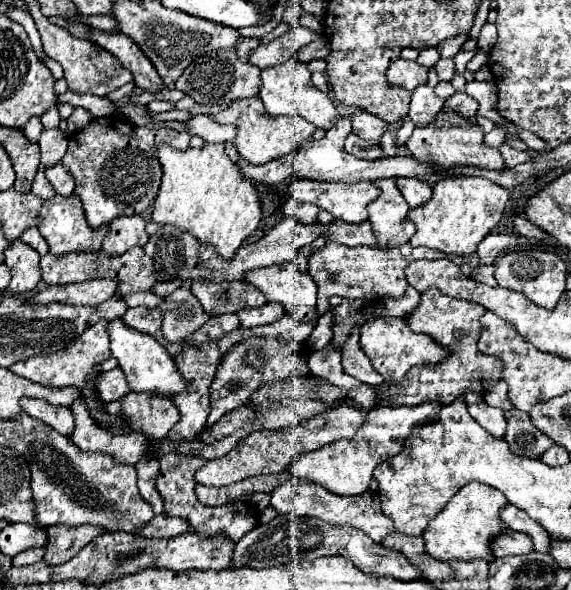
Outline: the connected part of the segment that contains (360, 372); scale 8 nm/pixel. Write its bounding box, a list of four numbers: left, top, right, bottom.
[341,327,383,386]

